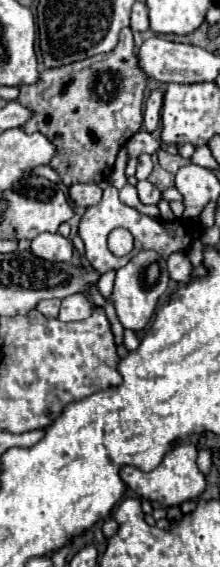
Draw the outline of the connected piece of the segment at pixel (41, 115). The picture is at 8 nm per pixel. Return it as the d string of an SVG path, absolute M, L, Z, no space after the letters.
M124 28L112 52L44 70L38 82L20 86L18 102L34 110L34 116L24 124L24 130L38 130L56 144L58 154L52 160L52 168L62 176L62 184L98 184L110 176L118 150L142 126L144 90L146 76L138 68L132 30Z

